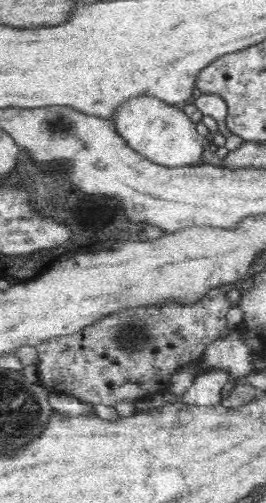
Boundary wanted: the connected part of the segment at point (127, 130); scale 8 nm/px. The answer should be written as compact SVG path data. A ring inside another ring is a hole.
M152 95L125 99L110 121L113 122L118 137L131 150L137 151L154 164L171 168L191 166L203 155L205 137L195 130L196 123L178 105L168 104Z

